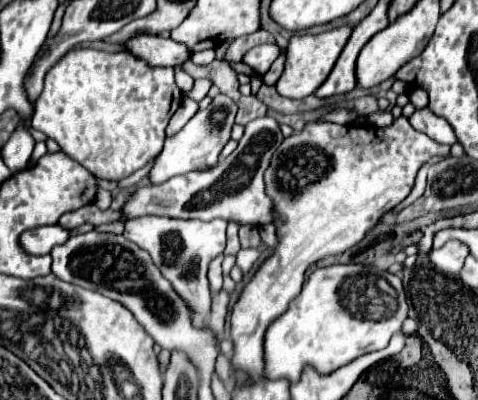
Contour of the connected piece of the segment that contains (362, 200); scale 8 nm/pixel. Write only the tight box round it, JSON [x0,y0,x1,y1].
[232,115,450,375]

